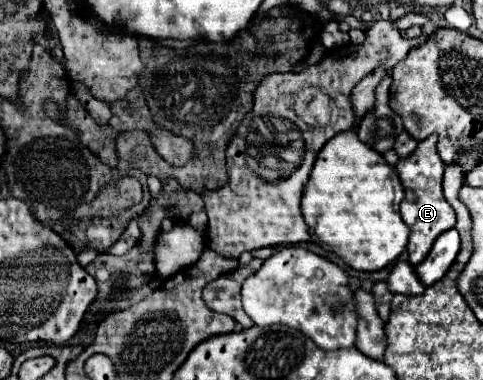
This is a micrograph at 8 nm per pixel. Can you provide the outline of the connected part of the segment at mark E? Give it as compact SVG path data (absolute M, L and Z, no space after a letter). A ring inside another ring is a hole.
M437 135L423 139L419 143L419 147L413 151L413 155L399 159L397 165L395 165L399 177L405 185L405 199L401 203L401 217L411 229L407 251L409 251L409 261L413 265L419 265L427 257L433 241L443 231L447 231L455 225L455 211L443 197L443 187L441 187L443 167L445 165L441 161L439 153L437 153Z

